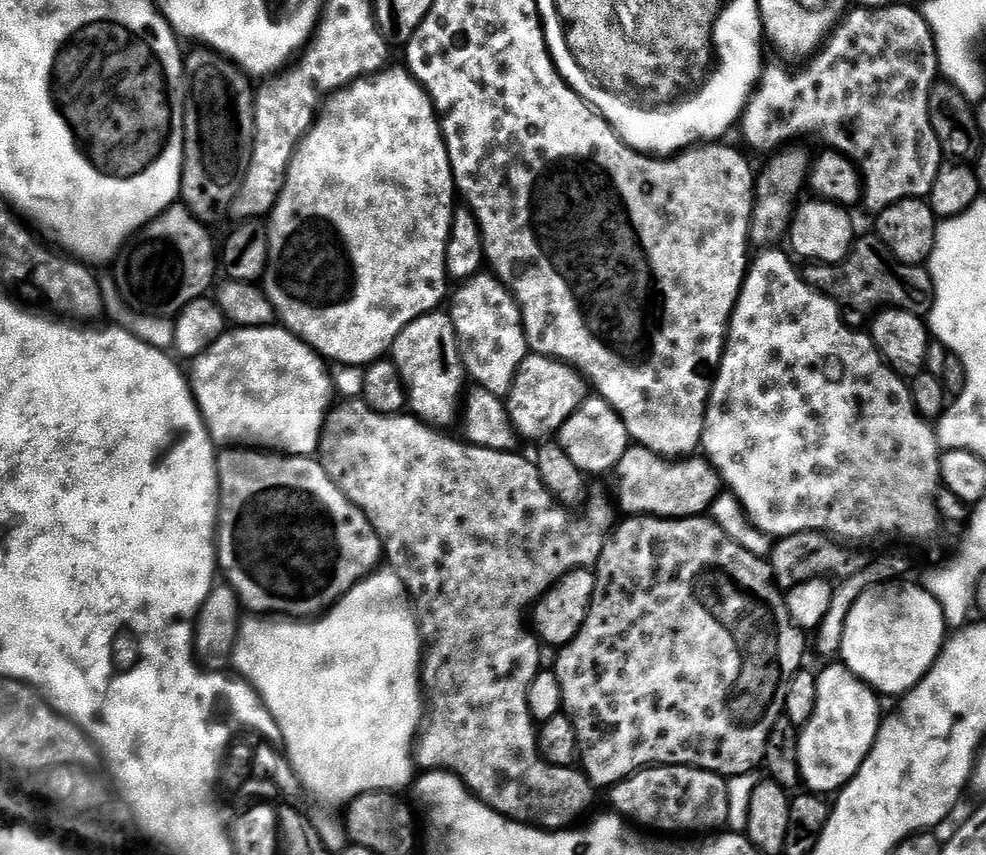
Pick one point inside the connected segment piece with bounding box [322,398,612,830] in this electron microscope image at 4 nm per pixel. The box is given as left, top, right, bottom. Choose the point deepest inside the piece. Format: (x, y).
(476, 537)

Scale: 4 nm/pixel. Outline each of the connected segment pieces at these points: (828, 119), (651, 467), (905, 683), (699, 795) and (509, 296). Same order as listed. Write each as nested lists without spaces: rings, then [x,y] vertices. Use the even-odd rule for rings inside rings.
[[[892,4],[889,8],[856,8],[852,13],[845,15],[840,23],[836,25],[831,36],[821,47],[815,56],[807,61],[805,72],[797,76],[791,76],[780,64],[769,63],[765,67],[755,92],[748,100],[748,106],[742,117],[742,129],[744,128],[744,140],[756,152],[768,152],[772,154],[794,136],[804,136],[807,132],[813,132],[825,140],[827,147],[833,152],[841,152],[844,156],[850,157],[857,168],[860,169],[860,178],[864,181],[863,207],[868,207],[872,214],[879,214],[884,208],[889,208],[899,200],[918,200],[931,197],[934,178],[938,178],[938,170],[941,164],[945,163],[946,155],[941,148],[938,134],[935,133],[931,124],[930,98],[933,85],[937,83],[940,63],[936,57],[936,40],[932,37],[930,26],[926,22],[923,11],[911,8],[908,4]]]
[[[633,443],[622,454],[619,464],[614,469],[616,475],[616,496],[620,499],[620,508],[628,516],[702,516],[711,509],[714,498],[722,491],[722,481],[716,469],[707,459],[692,454],[687,458],[669,458],[652,452],[643,445]]]
[[[904,582],[877,584],[858,597],[844,616],[844,629],[840,642],[839,659],[850,671],[864,680],[877,693],[885,697],[898,698],[922,679],[924,673],[936,659],[946,638],[944,632],[945,605],[940,604],[928,593],[927,587]]]
[[[654,764],[650,768],[640,768],[634,775],[618,781],[607,789],[606,796],[612,803],[613,813],[623,816],[625,820],[641,829],[655,830],[660,834],[708,834],[727,825],[724,823],[728,820],[728,784],[729,781],[717,772],[695,768],[689,764]]]
[[[477,274],[465,279],[460,289],[451,297],[450,315],[456,332],[466,345],[467,351],[478,363],[471,365],[470,372],[477,376],[481,385],[491,392],[507,394],[512,379],[518,374],[518,366],[530,355],[528,331],[523,326],[524,315],[511,288],[495,274]]]

